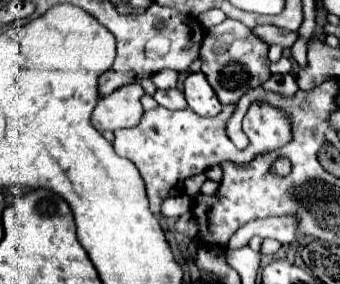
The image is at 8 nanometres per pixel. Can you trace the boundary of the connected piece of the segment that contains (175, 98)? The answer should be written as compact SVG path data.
M169 88L169 90L157 90L155 96L157 104L165 106L165 108L171 108L171 110L177 110L177 108L185 108L187 102L183 98L183 92L179 88Z

